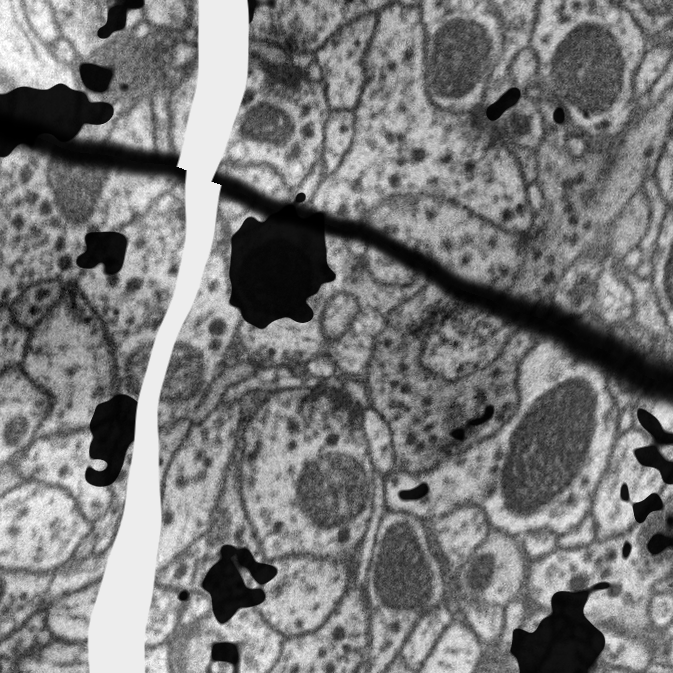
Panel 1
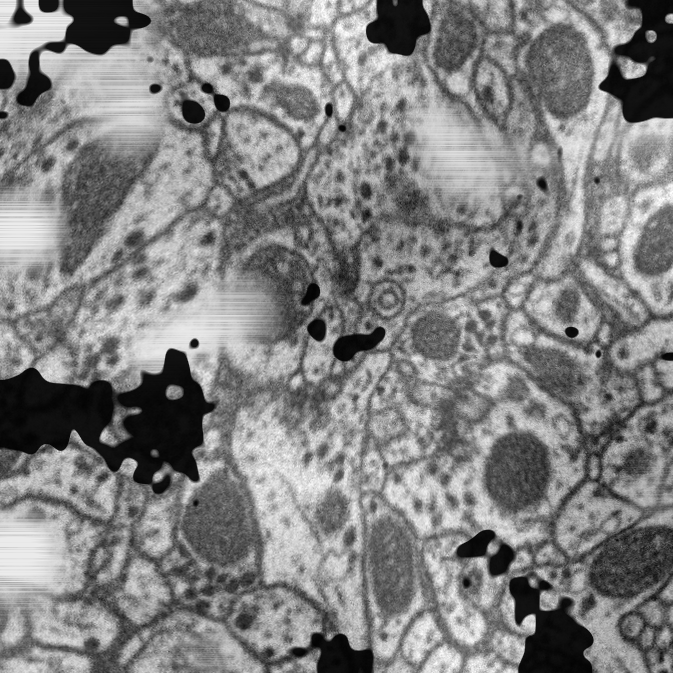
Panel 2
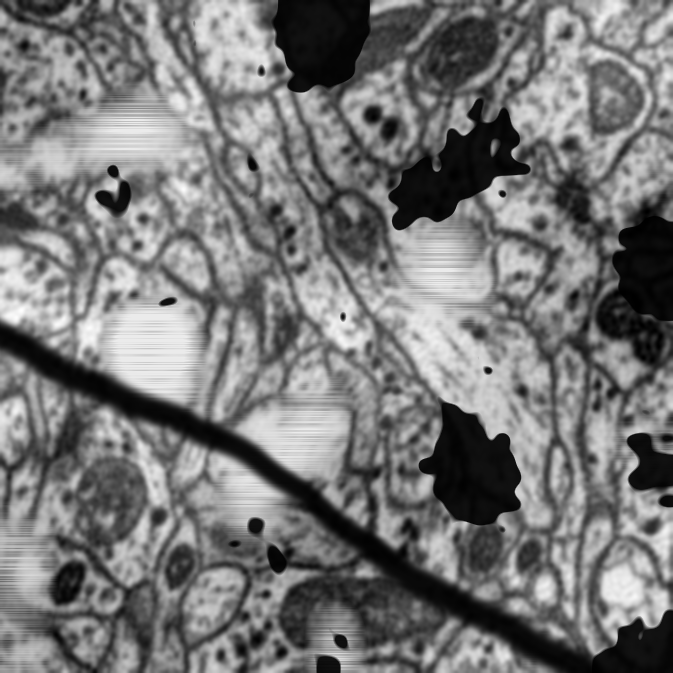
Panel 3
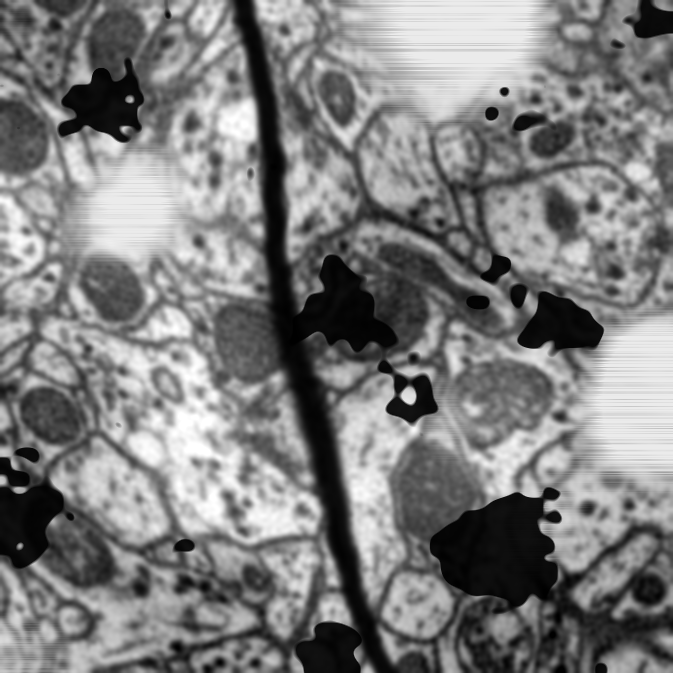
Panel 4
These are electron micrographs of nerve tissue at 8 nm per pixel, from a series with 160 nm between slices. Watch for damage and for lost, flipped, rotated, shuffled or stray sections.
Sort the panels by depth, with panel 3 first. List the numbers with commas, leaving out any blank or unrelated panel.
3, 4, 2, 1

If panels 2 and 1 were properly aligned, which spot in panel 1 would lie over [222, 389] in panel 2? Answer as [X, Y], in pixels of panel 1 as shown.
[232, 358]

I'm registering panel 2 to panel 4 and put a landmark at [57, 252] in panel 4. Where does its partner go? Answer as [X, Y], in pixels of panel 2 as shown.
[612, 272]

